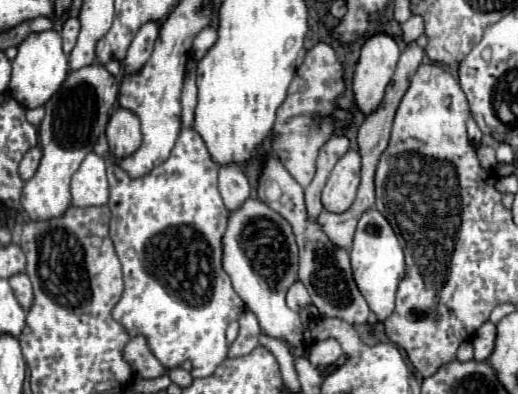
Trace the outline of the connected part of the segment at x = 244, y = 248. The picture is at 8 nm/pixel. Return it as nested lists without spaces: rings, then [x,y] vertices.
[[[249,197],[239,209],[229,213],[221,249],[223,269],[229,275],[235,293],[243,299],[245,307],[259,319],[263,335],[289,345],[295,357],[307,357],[313,339],[301,325],[299,313],[291,311],[285,303],[287,289],[295,283],[299,269],[297,243],[291,225],[261,199]]]

